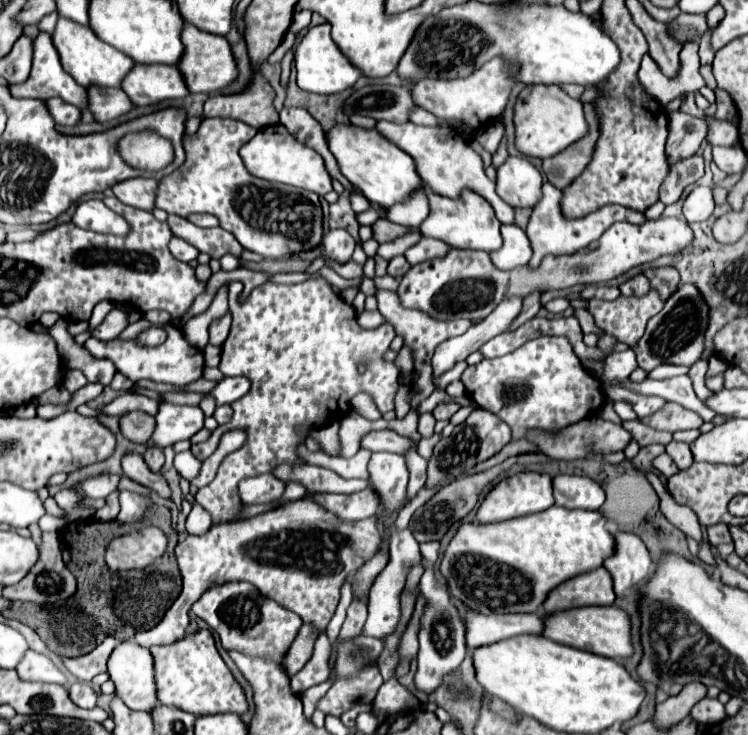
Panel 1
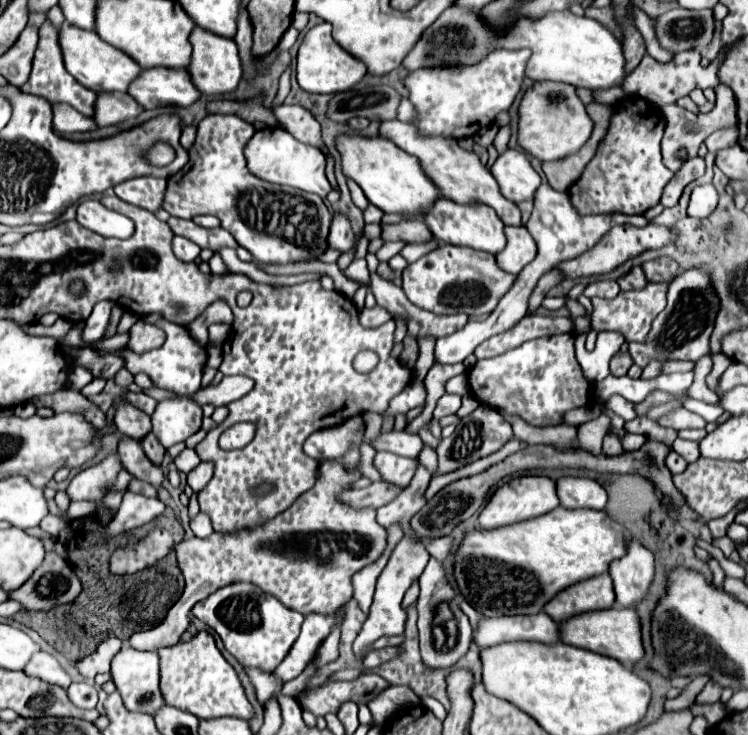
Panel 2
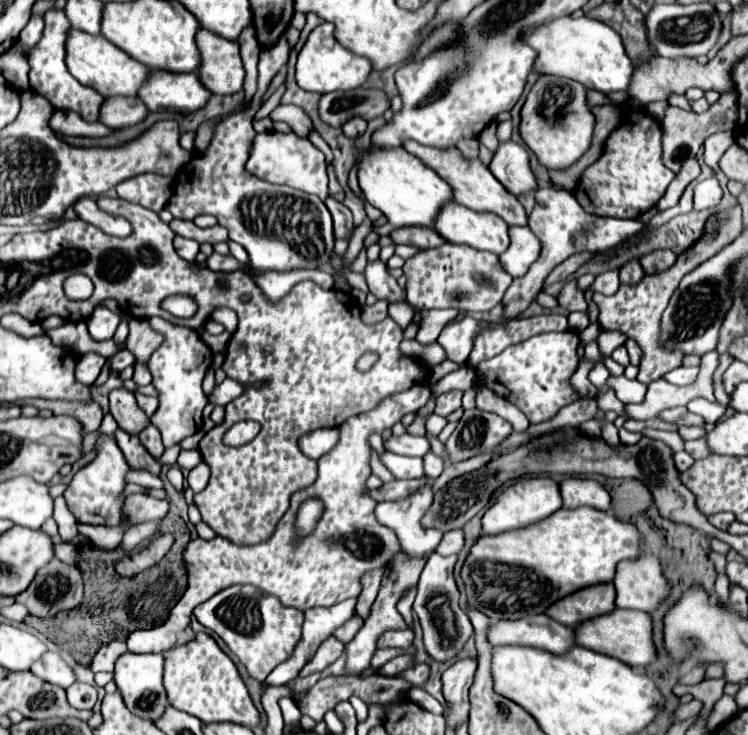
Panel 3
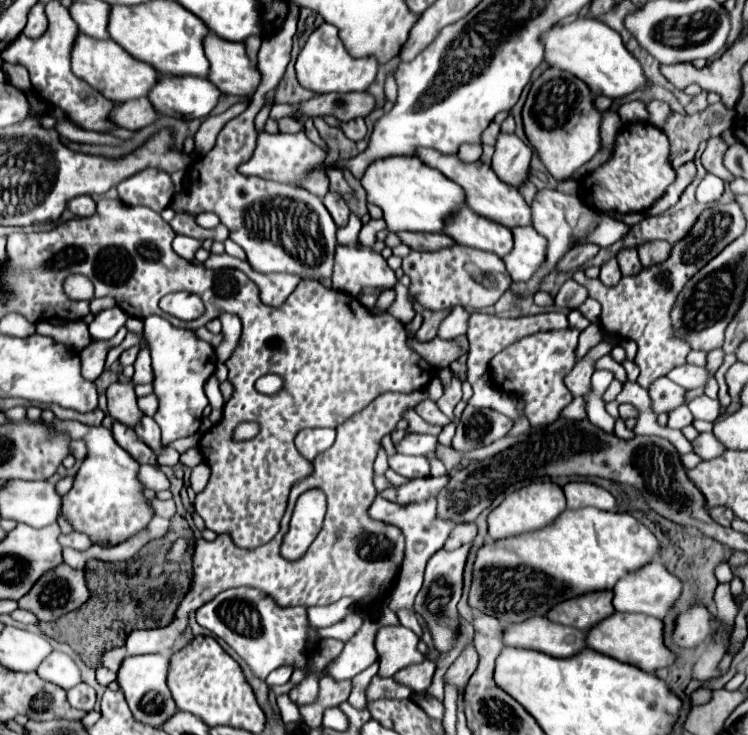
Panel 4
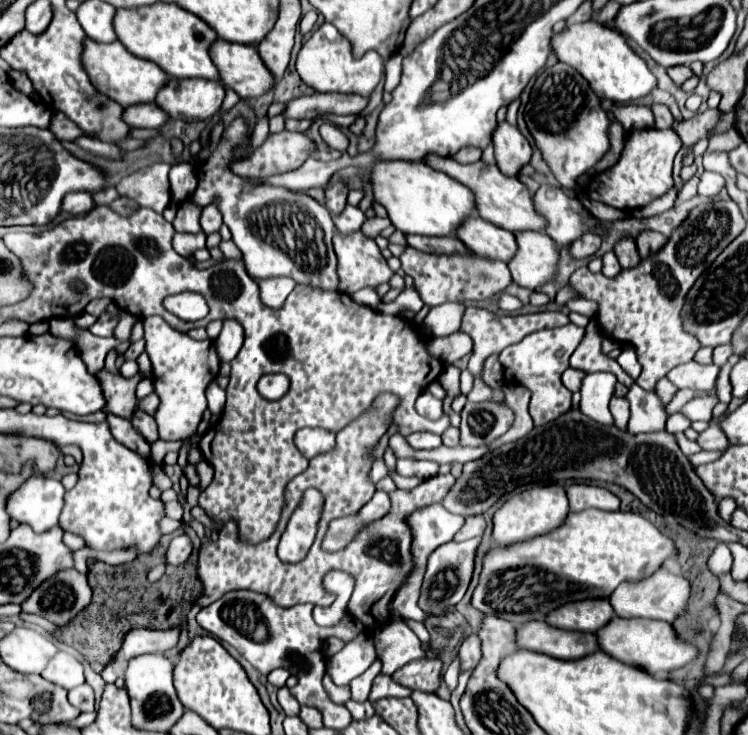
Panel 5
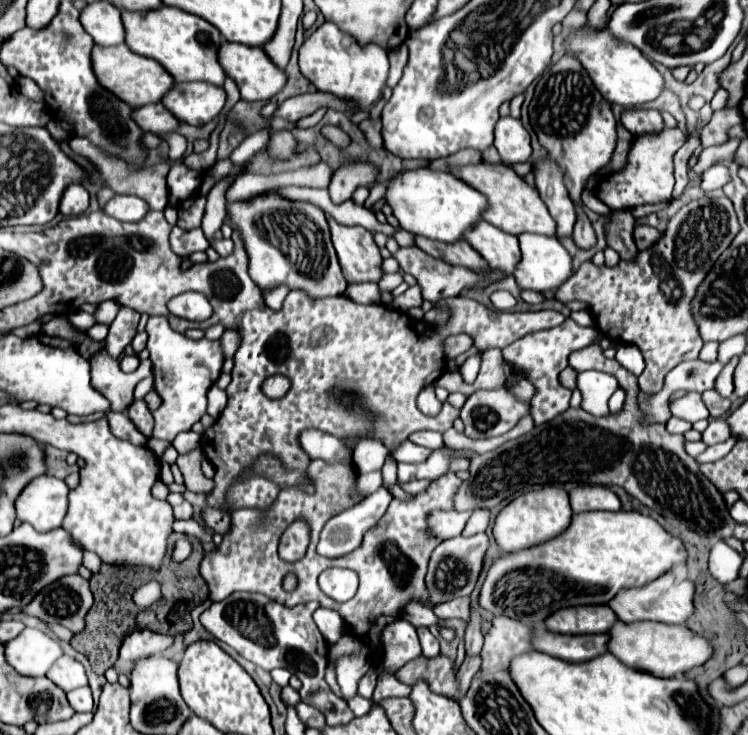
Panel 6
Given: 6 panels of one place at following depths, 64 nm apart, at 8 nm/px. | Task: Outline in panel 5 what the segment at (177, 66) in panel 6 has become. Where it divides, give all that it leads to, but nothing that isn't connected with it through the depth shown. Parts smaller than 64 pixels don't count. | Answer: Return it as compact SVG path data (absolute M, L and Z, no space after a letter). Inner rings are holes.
M156 2L152 8L132 8L116 10L116 32L120 42L138 58L156 62L170 78L204 78L220 80L220 72L210 58L210 46L216 42L218 34L196 14L186 12L176 4Z

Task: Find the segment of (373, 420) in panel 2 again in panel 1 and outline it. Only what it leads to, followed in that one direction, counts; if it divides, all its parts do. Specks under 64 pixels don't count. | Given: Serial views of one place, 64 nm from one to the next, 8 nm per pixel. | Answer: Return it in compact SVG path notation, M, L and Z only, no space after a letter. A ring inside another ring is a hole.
M358 394L358 396L354 396L354 398L352 398L352 408L354 408L360 416L364 416L364 418L368 418L368 420L380 420L380 418L382 418L382 414L378 412L378 408L374 406L374 402L372 402L372 398L370 398L368 394Z

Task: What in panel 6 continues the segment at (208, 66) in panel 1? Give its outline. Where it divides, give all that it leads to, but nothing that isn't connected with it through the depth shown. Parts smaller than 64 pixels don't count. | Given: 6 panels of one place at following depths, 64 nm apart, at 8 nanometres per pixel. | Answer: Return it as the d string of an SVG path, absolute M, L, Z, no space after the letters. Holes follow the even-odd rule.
M226 42L226 44L220 46L220 64L224 64L224 70L228 72L228 76L236 80L236 84L240 88L240 94L242 94L242 100L246 100L246 102L270 100L278 92L282 92L282 88L288 82L286 72L282 68L278 68L262 48L252 48L252 46L244 46L244 44L236 44L236 42Z

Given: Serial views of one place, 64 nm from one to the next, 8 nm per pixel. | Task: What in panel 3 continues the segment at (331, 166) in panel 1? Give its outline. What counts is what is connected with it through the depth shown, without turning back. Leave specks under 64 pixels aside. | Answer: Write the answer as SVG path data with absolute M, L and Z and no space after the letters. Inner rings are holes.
M280 104L278 108L274 108L274 112L270 114L270 118L276 122L276 120L284 120L292 126L292 130L298 134L298 136L308 136L308 132L312 130L312 122L308 118L308 114L298 108L298 106L284 106Z

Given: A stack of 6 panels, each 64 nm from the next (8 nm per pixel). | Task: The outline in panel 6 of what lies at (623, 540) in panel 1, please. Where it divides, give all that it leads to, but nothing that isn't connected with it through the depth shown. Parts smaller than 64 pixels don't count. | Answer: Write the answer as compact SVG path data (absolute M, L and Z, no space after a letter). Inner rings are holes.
M668 572L668 576L660 576L660 580L654 580L644 588L632 588L632 592L620 592L620 596L616 596L616 600L612 600L610 606L618 614L618 618L626 624L638 622L638 620L686 624L694 614L694 584L690 580L678 582L674 574Z

